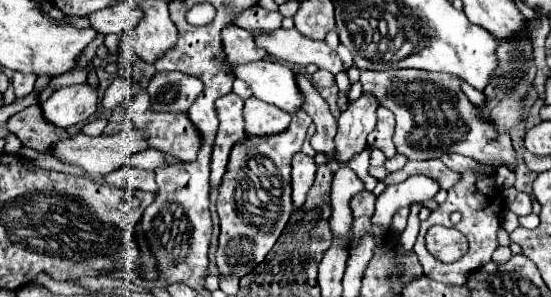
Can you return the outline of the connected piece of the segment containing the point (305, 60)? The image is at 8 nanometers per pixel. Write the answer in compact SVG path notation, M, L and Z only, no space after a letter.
M277 29L271 35L263 33L255 37L255 43L261 49L269 51L269 55L283 59L287 63L295 63L295 65L313 63L319 69L325 69L333 75L339 71L347 71L337 51L333 51L325 41L303 37L297 29Z

